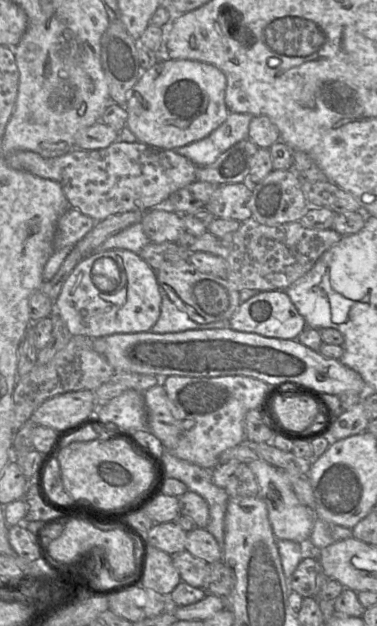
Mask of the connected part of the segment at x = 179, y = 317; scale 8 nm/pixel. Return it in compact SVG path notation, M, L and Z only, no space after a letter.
M162 288L161 297L161 313L157 322L150 330L153 333L173 333L189 329L218 329L229 327L228 321L199 324L193 321L185 312L179 310Z

